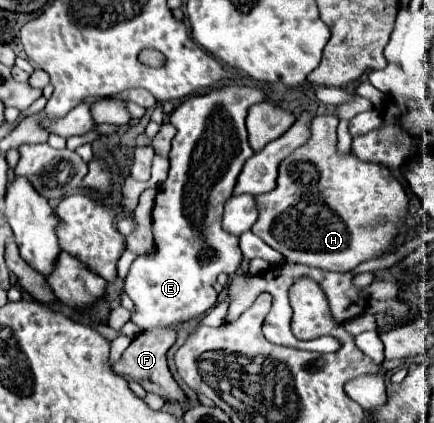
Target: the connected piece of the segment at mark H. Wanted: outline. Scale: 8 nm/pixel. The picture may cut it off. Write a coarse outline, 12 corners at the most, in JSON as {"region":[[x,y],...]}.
{"region":[[333,115],[255,195],[291,263],[351,271],[391,249],[409,197],[337,155]]}

